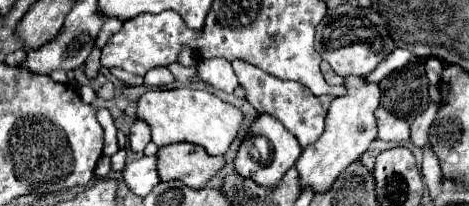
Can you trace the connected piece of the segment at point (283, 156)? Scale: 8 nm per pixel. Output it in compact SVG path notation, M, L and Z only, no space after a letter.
M258 115L258 119L254 121L254 125L250 127L248 135L244 137L244 141L240 145L234 167L236 167L238 175L250 177L258 185L274 187L274 185L278 185L278 181L282 181L284 173L290 167L294 167L300 153L302 153L302 147L298 145L296 137L284 129L284 125L280 125L276 119L272 119L268 115Z

